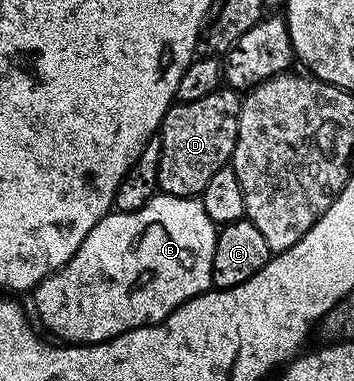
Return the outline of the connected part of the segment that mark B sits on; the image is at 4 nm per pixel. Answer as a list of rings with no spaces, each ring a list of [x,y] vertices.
[[[159,192],[140,211],[111,211],[88,231],[76,255],[33,290],[38,317],[58,336],[55,338],[84,345],[103,344],[141,325],[158,325],[176,307],[212,288],[212,255],[217,238],[218,229],[208,219],[208,211],[204,211],[201,200],[192,197],[173,197]]]

